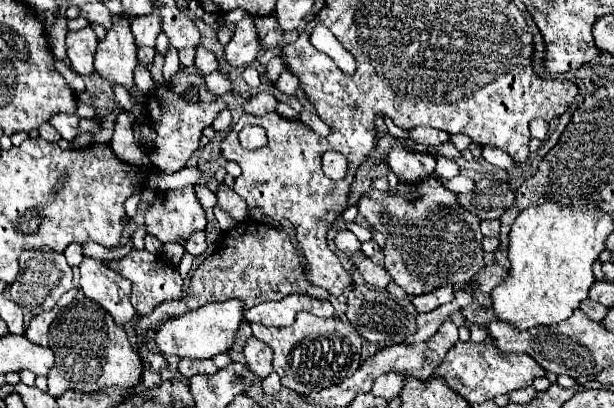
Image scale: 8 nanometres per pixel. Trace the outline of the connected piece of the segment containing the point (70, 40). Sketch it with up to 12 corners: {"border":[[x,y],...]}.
{"border":[[92,28],[66,34],[72,70],[94,72],[96,34]]}

